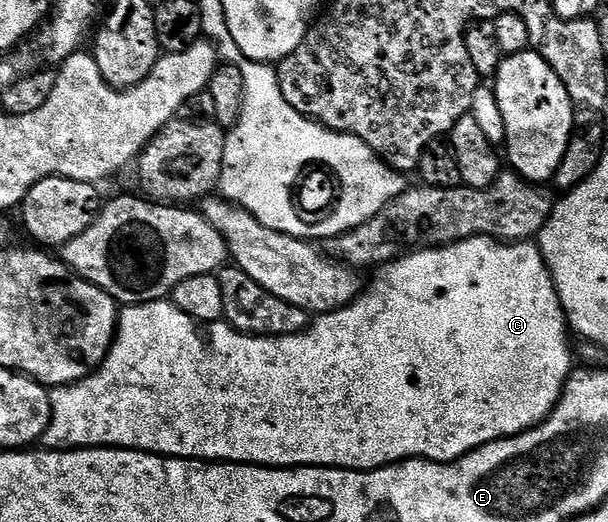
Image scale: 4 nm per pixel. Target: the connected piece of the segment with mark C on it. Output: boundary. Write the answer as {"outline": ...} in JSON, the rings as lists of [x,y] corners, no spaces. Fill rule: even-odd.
{"outline":[[[470,237],[461,245],[460,253],[455,245],[423,247],[384,264],[378,270],[379,278],[372,283],[371,290],[369,285],[351,304],[332,313],[318,314],[304,332],[289,333],[286,337],[242,333],[226,320],[204,323],[179,309],[170,299],[126,306],[119,314],[115,340],[111,342],[111,350],[102,366],[83,381],[60,385],[51,393],[51,425],[42,444],[48,449],[118,445],[120,449],[145,449],[163,457],[193,457],[201,461],[265,465],[276,469],[321,465],[324,469],[369,470],[416,459],[454,463],[491,441],[516,437],[527,429],[534,429],[551,417],[572,376],[571,345],[567,342],[569,318],[555,289],[551,269],[538,244],[530,240],[508,243],[493,237],[481,237],[478,241]],[[474,245],[483,248],[475,253],[475,269],[443,269],[443,261],[455,261],[458,257],[469,260],[471,253],[467,249]]]}

